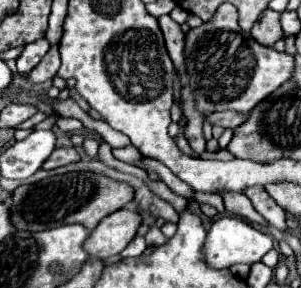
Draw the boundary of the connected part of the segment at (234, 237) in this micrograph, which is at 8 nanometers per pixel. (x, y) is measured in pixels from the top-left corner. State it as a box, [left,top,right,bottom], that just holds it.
[203,216,273,268]

